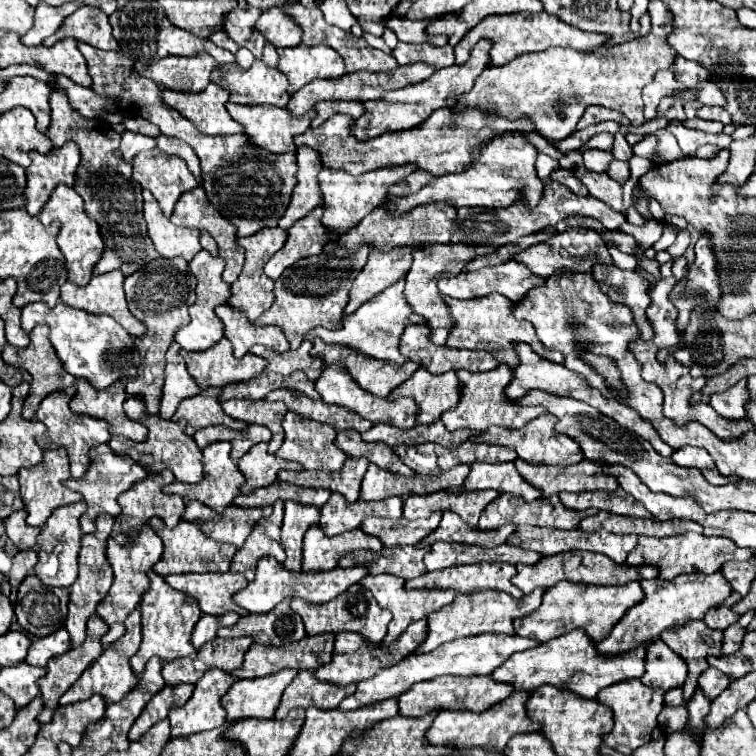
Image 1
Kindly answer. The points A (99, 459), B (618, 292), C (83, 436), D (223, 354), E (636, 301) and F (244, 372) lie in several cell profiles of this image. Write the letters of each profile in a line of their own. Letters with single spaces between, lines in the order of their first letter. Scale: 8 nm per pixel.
A
B E
C
D F

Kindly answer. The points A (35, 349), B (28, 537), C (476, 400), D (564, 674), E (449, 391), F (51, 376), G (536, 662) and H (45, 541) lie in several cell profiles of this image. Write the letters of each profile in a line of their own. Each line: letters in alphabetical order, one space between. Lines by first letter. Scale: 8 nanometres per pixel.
A F
B
C
D G
E
H

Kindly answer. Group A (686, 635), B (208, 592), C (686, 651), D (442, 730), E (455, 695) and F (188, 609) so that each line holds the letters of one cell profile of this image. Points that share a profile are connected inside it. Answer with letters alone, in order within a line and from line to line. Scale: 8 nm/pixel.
A C
B
D
E
F

